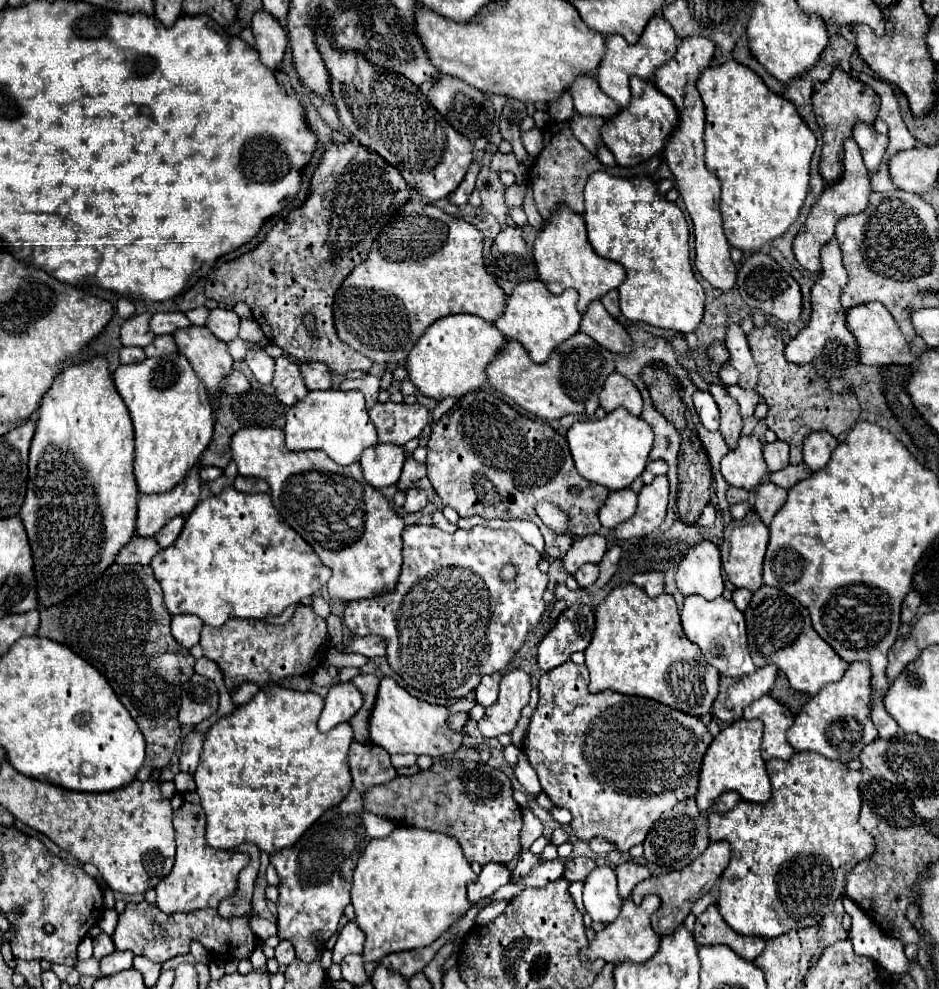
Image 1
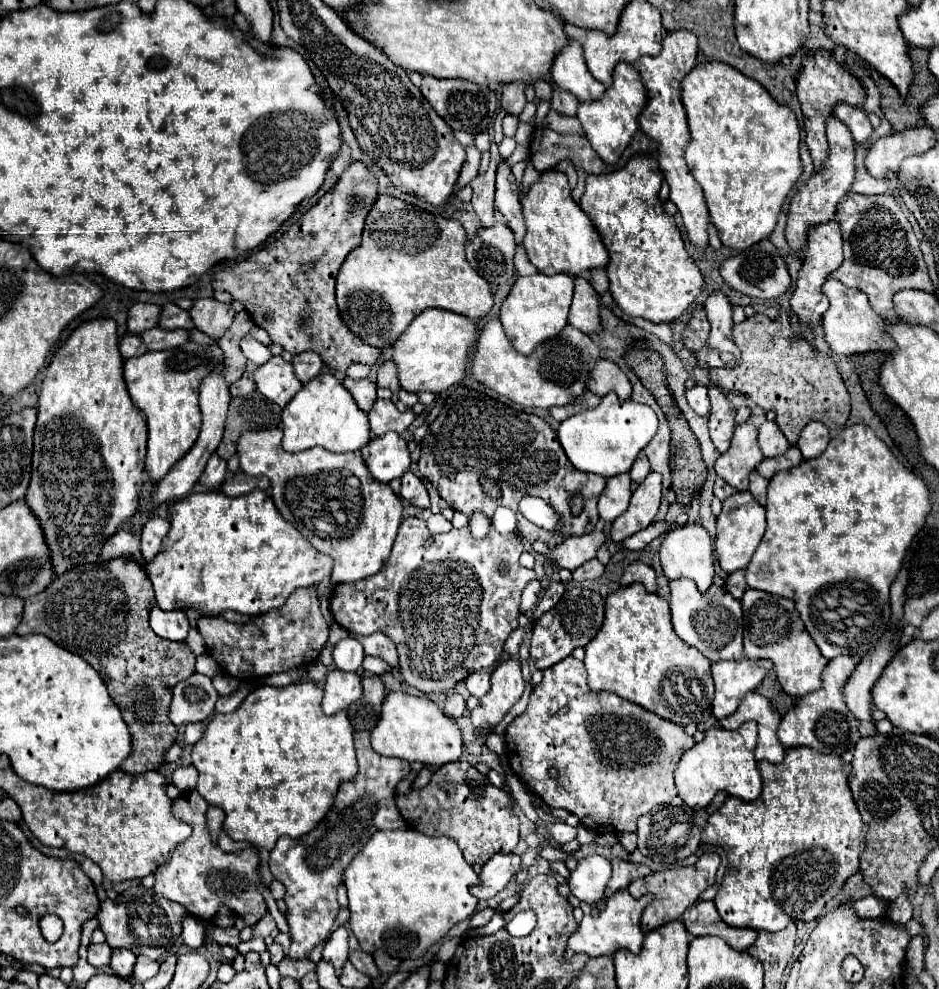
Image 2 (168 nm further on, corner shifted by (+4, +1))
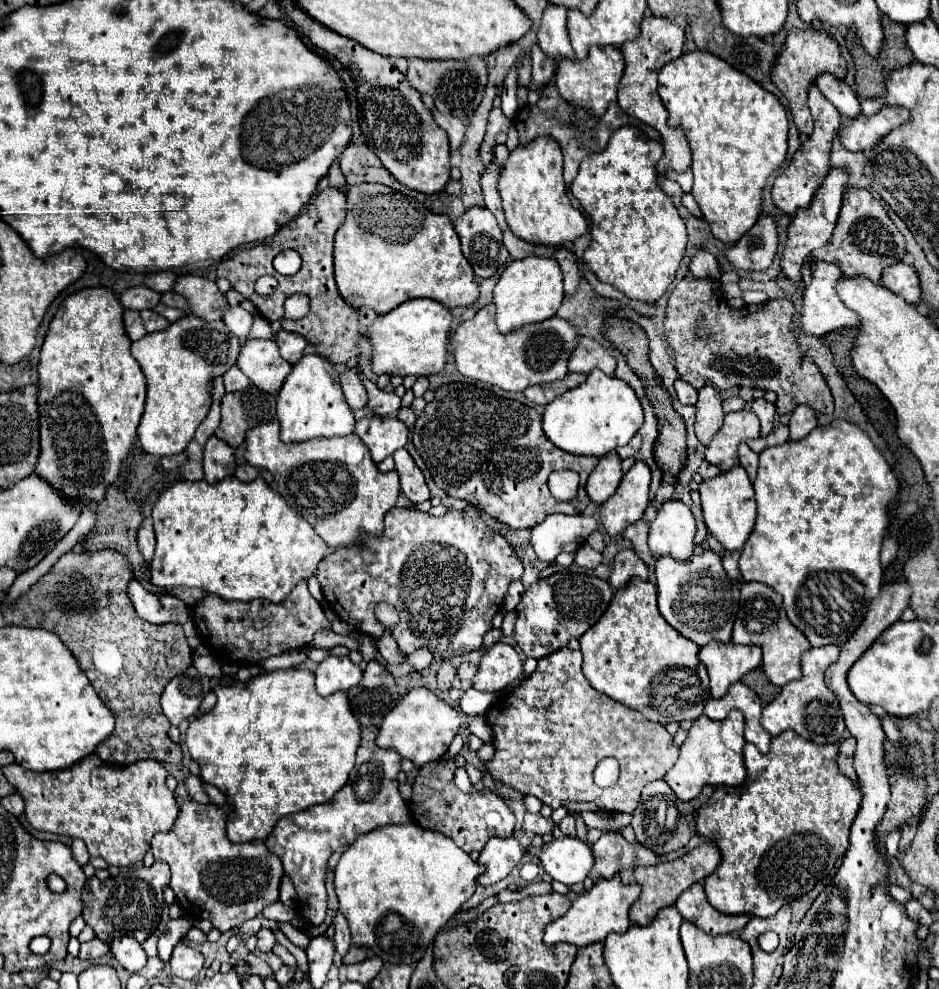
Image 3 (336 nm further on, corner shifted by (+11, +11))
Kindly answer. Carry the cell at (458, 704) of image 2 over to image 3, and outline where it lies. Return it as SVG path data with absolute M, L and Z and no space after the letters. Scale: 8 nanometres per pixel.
M443 661L437 679L439 679L439 691L449 691L455 679L455 665L451 665L449 661Z

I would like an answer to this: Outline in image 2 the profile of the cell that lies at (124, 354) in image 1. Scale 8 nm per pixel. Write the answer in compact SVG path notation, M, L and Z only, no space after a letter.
M126 335L122 341L120 341L120 355L124 359L128 357L136 357L136 355L144 355L146 353L146 347L142 343L140 337L136 335Z

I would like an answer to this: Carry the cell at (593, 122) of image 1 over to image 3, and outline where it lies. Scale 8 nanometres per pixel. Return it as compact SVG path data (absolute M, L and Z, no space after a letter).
M535 43L531 47L531 59L533 59L533 79L531 79L531 89L543 87L545 83L549 83L555 75L555 61L549 61L549 57L543 55L541 47Z

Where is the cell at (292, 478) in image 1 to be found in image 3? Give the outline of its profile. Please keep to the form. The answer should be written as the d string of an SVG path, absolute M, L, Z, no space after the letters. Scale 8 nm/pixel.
M271 421L247 433L245 459L255 467L271 471L281 497L313 525L329 549L351 547L361 533L379 535L385 513L397 503L397 471L381 473L367 445L355 433L305 443L283 443L279 439L279 423Z

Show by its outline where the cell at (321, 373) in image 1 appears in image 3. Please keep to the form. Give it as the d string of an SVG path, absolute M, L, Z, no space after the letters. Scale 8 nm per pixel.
M279 329L279 331L275 333L275 341L277 341L277 345L279 345L281 357L283 357L285 361L289 361L291 365L301 359L303 349L305 349L305 345L307 345L307 341L305 341L301 335L289 333L289 331L285 331L285 329Z

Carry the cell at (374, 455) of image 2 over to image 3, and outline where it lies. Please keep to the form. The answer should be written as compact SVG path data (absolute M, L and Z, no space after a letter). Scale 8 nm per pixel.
M371 413L355 423L355 433L369 447L375 463L381 463L385 457L393 455L393 451L405 447L409 435L403 421L395 417L377 417Z

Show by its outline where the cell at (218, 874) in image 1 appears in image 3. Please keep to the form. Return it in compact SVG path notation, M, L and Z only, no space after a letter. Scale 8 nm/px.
M185 801L181 805L181 813L167 833L157 833L151 841L151 851L155 859L169 863L171 867L171 889L183 909L191 919L209 919L215 929L227 933L229 929L239 927L243 921L257 917L267 905L279 901L279 883L283 877L281 859L265 847L265 841L247 841L247 843L231 843L225 835L225 815L229 815L229 803L223 809L215 803L195 803Z

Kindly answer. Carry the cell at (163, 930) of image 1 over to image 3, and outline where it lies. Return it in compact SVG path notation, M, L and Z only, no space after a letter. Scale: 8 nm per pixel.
M155 861L151 867L125 869L117 877L109 877L107 887L97 877L91 877L85 883L87 899L83 901L81 917L105 943L123 935L133 935L139 943L143 943L159 925L165 903L165 885L169 885L169 865L161 861Z

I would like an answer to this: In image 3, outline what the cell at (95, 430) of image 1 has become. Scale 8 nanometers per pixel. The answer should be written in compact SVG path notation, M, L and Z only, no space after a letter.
M87 287L71 293L49 323L39 361L41 455L35 473L73 501L87 501L91 505L101 501L137 439L137 425L145 405L145 375L129 349L131 341L123 325L123 305L107 287Z

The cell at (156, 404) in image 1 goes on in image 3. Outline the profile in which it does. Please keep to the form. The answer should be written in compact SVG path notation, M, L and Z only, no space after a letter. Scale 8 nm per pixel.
M193 313L173 321L169 329L147 333L131 345L131 353L147 379L147 401L137 429L147 453L157 457L183 453L211 409L213 381L235 365L239 351L239 339L225 329L223 321L205 321L193 317Z

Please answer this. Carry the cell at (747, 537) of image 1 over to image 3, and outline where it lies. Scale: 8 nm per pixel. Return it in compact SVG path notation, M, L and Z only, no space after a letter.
M741 465L719 473L713 479L705 479L699 483L699 495L701 495L701 507L703 507L703 521L709 529L709 533L729 551L741 549L747 541L747 537L753 531L755 525L755 495L753 495L753 485L741 469Z

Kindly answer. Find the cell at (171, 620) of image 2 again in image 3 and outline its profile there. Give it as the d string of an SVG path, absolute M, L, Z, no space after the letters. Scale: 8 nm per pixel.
M137 579L129 581L127 593L139 617L153 625L163 625L163 623L183 625L185 621L189 621L187 605L173 595L155 595L147 591Z

